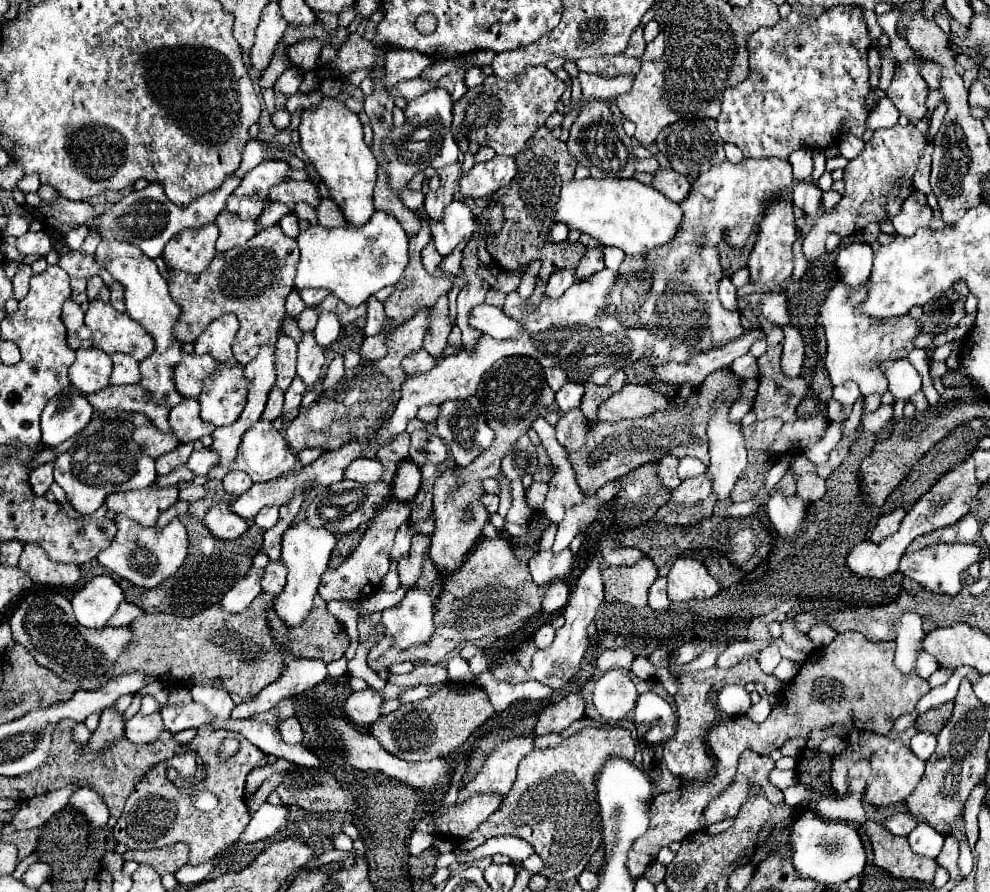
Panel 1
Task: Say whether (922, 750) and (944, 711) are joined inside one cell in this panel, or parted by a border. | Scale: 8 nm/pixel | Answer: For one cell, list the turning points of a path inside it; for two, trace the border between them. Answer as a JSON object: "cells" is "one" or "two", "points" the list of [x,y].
{"cells":"two","points":[[919,732],[926,732],[937,736]]}

